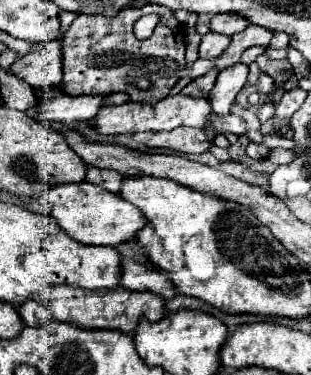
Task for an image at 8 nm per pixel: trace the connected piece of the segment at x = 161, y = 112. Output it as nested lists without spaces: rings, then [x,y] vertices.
[[[174,95],[158,101],[156,105],[148,103],[124,103],[120,107],[102,107],[94,117],[94,127],[102,135],[118,135],[118,133],[136,133],[136,131],[172,131],[182,125],[202,127],[204,119],[212,113],[208,99],[192,99],[184,95]]]

